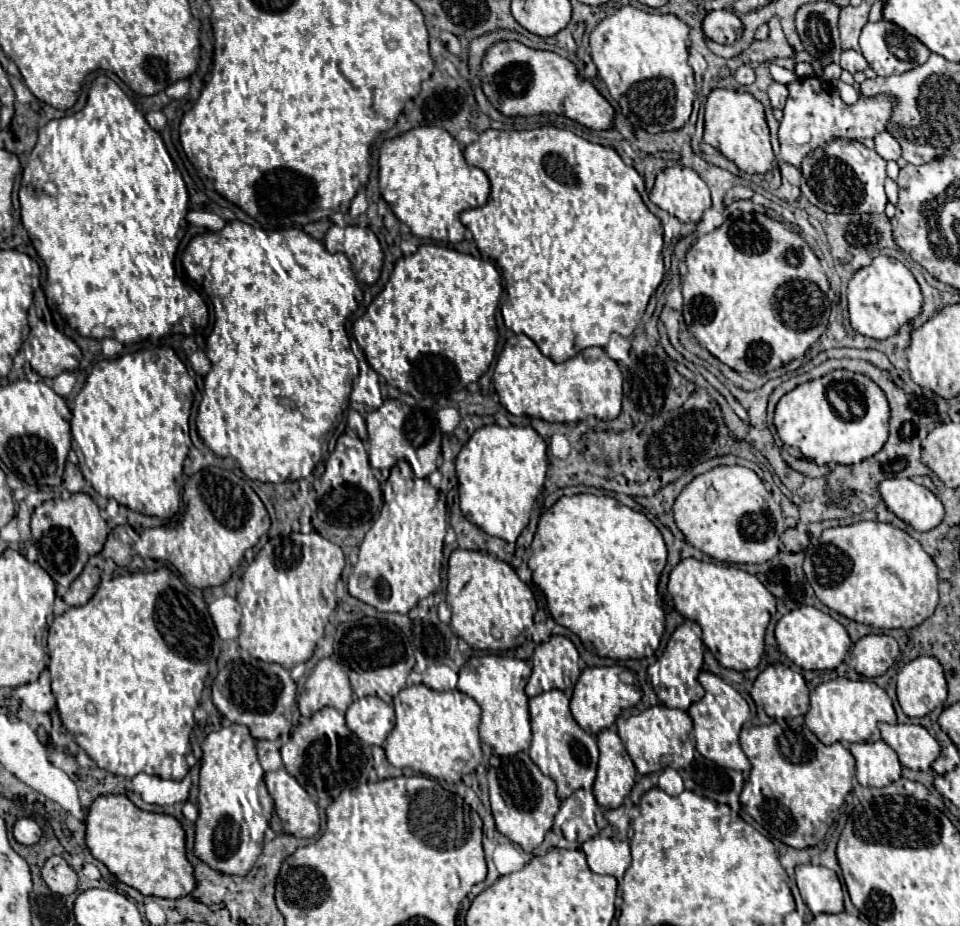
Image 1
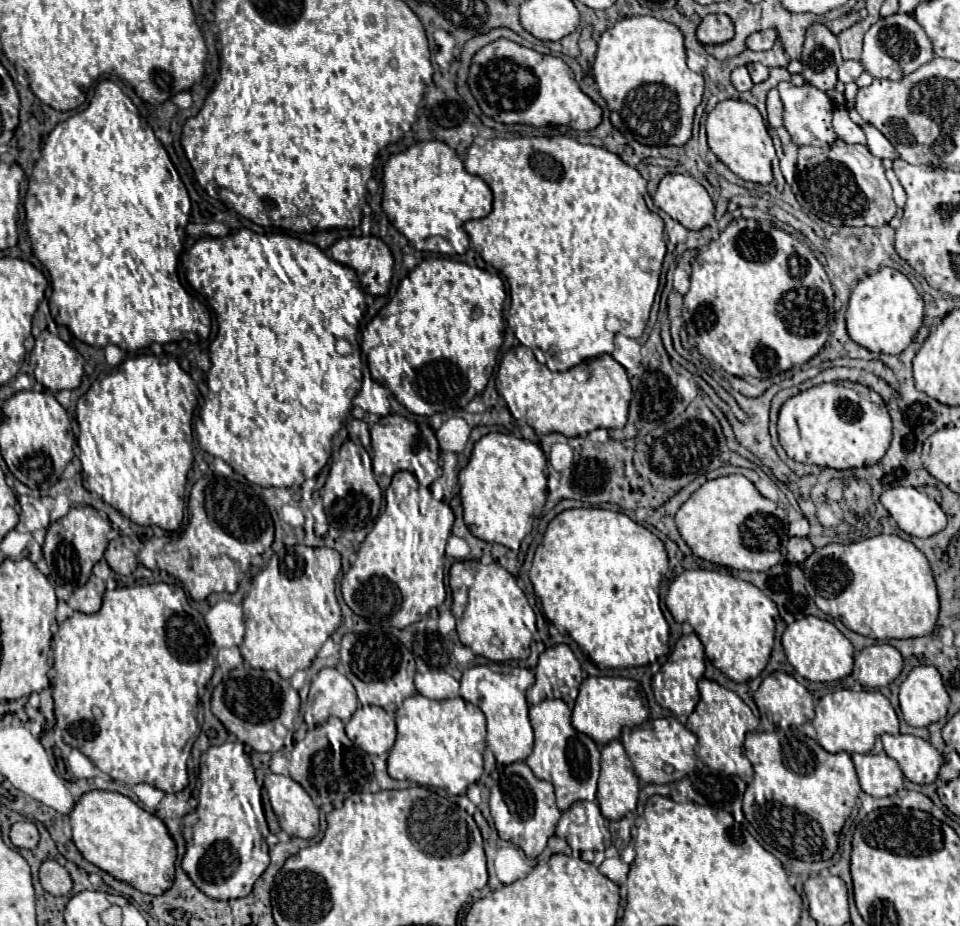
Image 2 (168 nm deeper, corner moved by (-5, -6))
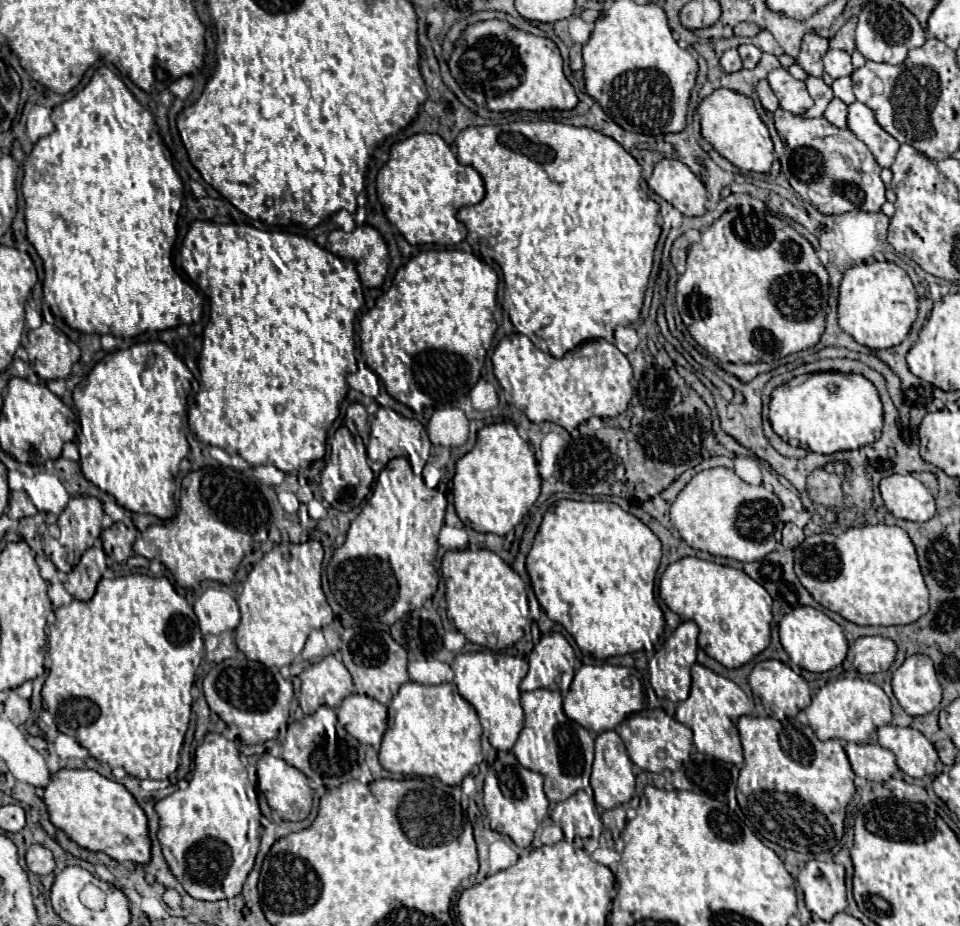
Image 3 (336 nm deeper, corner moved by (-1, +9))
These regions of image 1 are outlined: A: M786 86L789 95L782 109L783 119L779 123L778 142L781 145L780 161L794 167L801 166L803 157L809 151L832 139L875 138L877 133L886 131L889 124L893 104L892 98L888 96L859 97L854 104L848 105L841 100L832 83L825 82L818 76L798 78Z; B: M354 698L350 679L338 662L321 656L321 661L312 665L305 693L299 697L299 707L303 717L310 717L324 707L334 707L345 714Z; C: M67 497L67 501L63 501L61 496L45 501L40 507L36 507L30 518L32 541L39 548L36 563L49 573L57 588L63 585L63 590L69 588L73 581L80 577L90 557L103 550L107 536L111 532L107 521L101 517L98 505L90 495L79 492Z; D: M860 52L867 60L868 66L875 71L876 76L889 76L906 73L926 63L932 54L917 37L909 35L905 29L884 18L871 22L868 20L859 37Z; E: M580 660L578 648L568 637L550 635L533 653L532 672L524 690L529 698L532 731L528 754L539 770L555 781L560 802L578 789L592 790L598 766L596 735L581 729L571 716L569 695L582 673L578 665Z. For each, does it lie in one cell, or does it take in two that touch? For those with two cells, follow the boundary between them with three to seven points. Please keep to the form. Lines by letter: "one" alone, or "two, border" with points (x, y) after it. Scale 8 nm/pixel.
A: one
B: one
C: one
D: one
E: two, border (568, 695), (559, 688), (551, 688), (529, 698)

